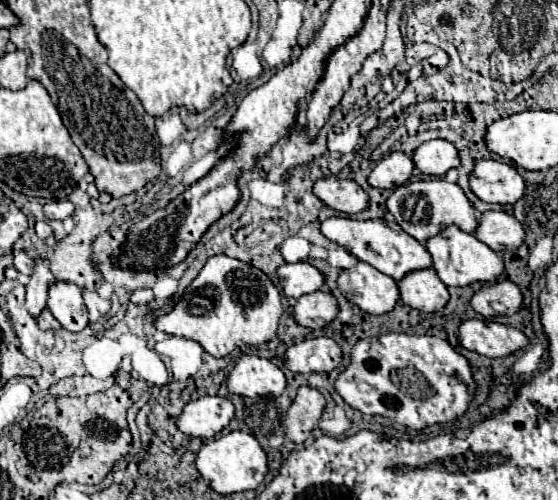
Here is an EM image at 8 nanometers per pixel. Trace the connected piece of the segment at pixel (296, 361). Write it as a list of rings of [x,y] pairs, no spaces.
[[[314,337],[302,343],[296,343],[284,353],[284,367],[292,373],[320,373],[332,371],[340,365],[342,351],[328,337]]]

